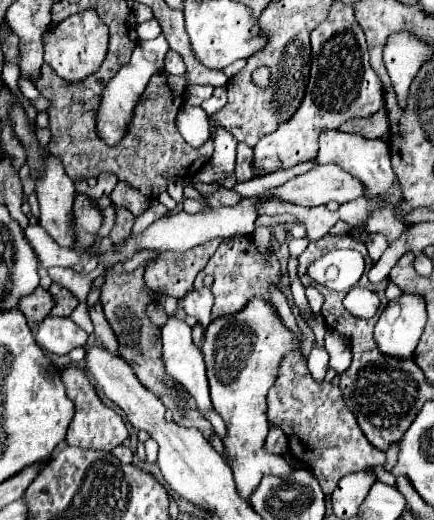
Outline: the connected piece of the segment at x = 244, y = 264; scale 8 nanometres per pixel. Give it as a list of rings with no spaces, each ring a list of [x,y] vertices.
[[[242,237],[242,239],[232,239],[226,243],[220,243],[218,251],[212,255],[208,265],[198,273],[194,283],[202,283],[206,275],[214,277],[210,291],[214,295],[212,319],[216,319],[216,317],[226,317],[228,313],[238,313],[240,309],[244,309],[244,305],[248,305],[248,301],[252,297],[260,297],[260,299],[272,303],[270,287],[272,285],[280,287],[282,273],[280,273],[280,263],[278,263],[274,251],[270,251],[270,255],[266,257],[264,253],[260,253],[260,249],[252,237]]]

